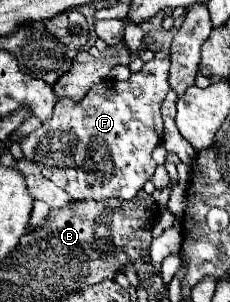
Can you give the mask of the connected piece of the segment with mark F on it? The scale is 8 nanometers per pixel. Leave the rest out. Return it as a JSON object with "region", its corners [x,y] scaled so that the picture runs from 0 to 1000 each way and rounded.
{"region":[[[678,172],[670,199],[635,205],[609,238],[574,245],[548,272],[487,265],[487,285],[452,298],[400,298],[348,344],[243,338],[226,397],[183,411],[165,430],[122,444],[87,477],[122,530],[157,536],[183,576],[243,616],[287,629],[322,662],[574,662],[600,629],[661,589],[683,543],[661,530],[661,497],[704,470],[713,404],[696,384],[696,351],[730,311],[730,172]]]}

